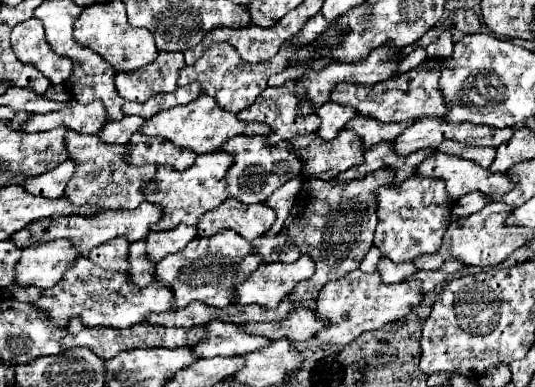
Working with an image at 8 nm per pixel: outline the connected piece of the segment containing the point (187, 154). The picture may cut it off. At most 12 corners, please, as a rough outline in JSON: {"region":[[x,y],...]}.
{"region":[[134,133],[132,165],[172,165],[178,171],[196,161],[196,153],[162,137]]}

